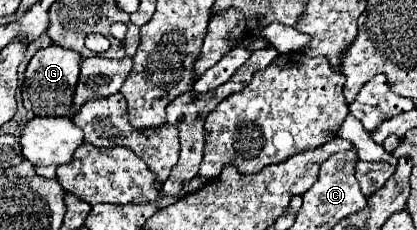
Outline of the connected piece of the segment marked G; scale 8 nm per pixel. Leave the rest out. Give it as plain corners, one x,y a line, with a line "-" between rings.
50,45
46,49
36,51
32,61
26,69
26,79
22,87
22,101
28,111
34,111
34,115
50,115
50,117
62,117
72,107
74,89
80,75
80,61
82,57
70,49
62,49
58,45

